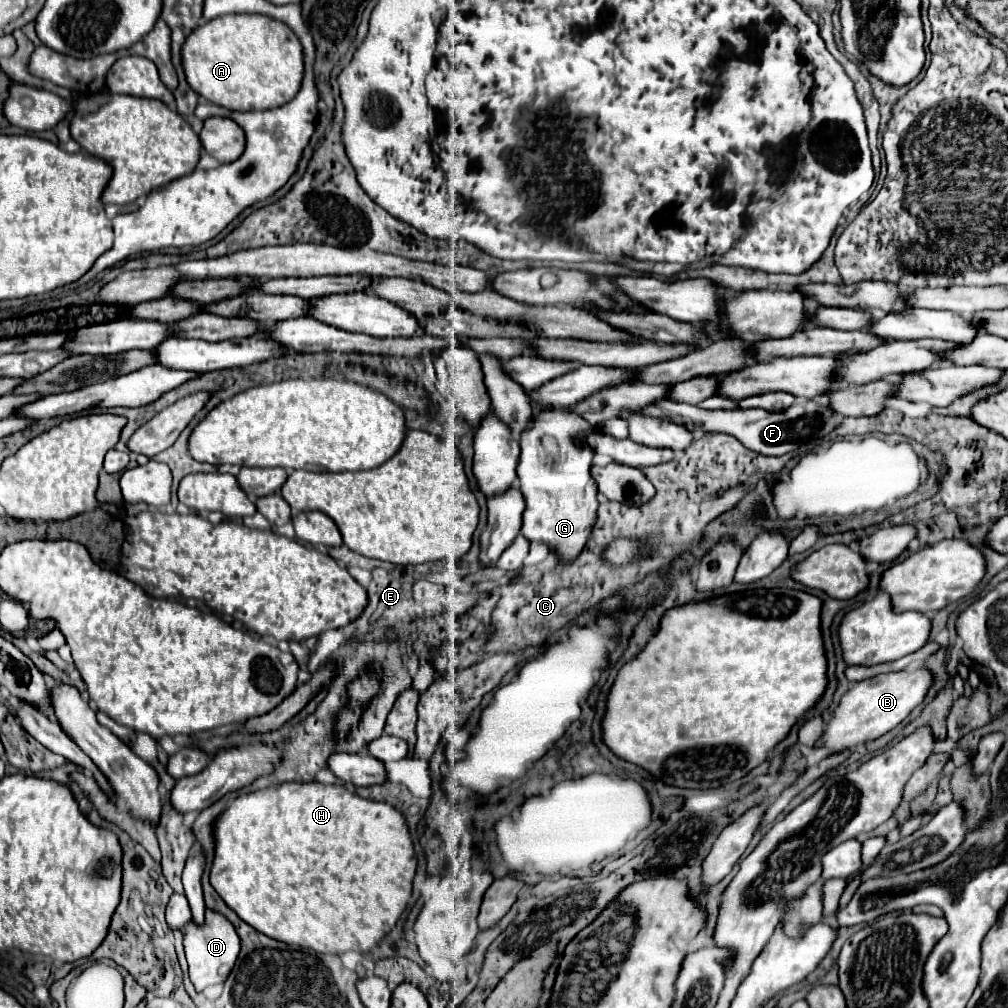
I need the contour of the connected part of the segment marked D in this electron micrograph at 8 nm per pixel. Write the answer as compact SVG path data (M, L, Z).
M206 909L206 921L202 925L196 925L196 921L188 923L184 933L184 951L190 967L190 981L194 983L196 991L202 991L210 985L226 981L240 953L240 937L234 925L222 913Z

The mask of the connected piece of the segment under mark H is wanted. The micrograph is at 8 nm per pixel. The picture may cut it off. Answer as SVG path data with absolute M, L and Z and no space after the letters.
M284 783L280 787L270 787L270 789L242 795L224 811L224 815L218 817L214 825L214 835L216 835L216 855L210 871L210 883L216 889L216 893L242 921L252 925L256 931L288 945L300 945L304 949L312 949L316 953L328 953L328 955L340 955L346 951L370 953L396 927L400 915L404 913L412 897L412 881L414 881L418 861L416 861L412 833L408 829L404 815L388 803L362 799L350 789L346 789L344 785Z

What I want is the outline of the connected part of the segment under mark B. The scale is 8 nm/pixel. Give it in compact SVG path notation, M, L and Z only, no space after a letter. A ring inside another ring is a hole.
M918 667L914 671L882 673L872 679L860 681L842 697L822 737L822 747L828 747L830 751L842 751L852 749L858 743L882 737L884 733L892 731L898 723L902 723L912 713L912 709L924 701L932 685L934 673L928 667Z

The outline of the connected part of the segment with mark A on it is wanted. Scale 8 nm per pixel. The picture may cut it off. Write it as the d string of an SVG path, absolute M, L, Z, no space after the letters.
M222 15L198 29L182 47L190 87L232 111L274 109L290 103L302 87L304 51L296 33L268 15Z

